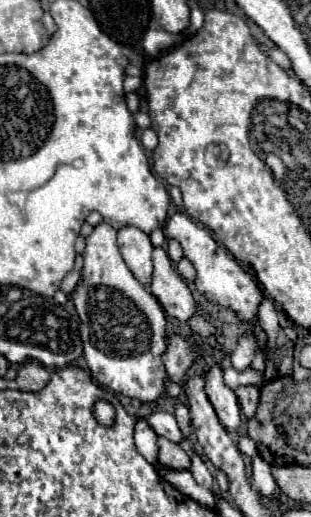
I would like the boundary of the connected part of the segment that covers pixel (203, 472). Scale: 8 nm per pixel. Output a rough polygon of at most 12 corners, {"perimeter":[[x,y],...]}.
{"perimeter":[[192,454],[194,480],[212,492],[214,478],[198,454]]}

